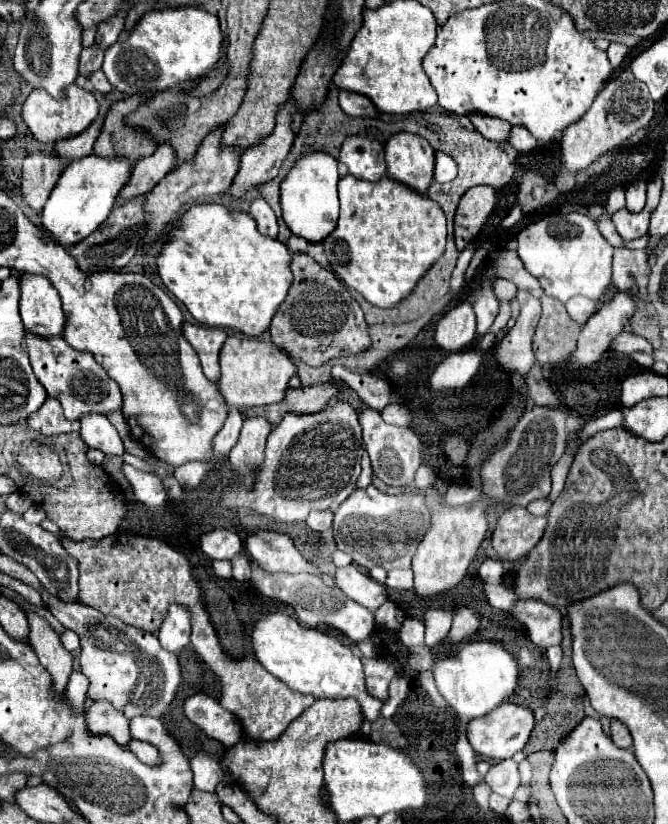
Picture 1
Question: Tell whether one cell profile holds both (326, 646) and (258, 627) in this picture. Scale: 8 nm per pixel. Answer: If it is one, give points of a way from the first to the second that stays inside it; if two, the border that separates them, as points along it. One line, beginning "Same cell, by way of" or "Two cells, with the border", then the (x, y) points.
Same cell, by way of (302, 649)

